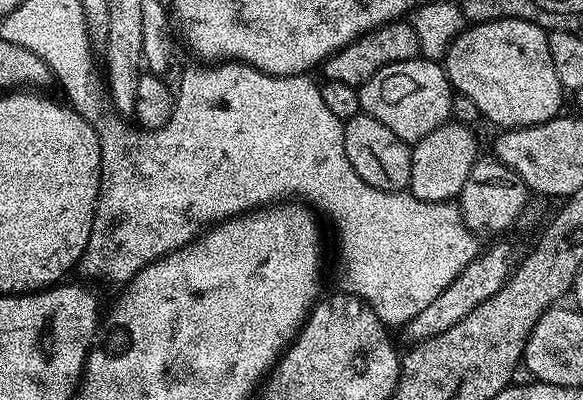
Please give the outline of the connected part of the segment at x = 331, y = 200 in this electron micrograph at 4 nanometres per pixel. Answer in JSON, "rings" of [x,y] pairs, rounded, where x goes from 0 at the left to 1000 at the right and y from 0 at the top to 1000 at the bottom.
{"rings":[[[377,153],[372,168],[346,168],[329,163],[329,268],[309,268],[309,298],[302,298],[302,328],[295,328],[295,348],[250,348],[244,333],[230,333],[218,318],[214,300],[201,288],[197,275],[182,273],[175,253],[149,248],[142,233],[127,233],[122,265],[129,268],[144,298],[168,333],[172,355],[172,480],[165,505],[161,533],[161,563],[154,583],[154,603],[144,625],[141,668],[146,668],[158,688],[180,688],[196,708],[218,710],[244,670],[262,658],[276,638],[290,638],[295,628],[307,628],[321,615],[345,583],[358,575],[365,563],[383,560],[386,553],[419,543],[441,523],[458,520],[475,503],[501,503],[509,488],[516,510],[530,520],[551,528],[563,538],[563,548],[573,565],[583,568],[583,618],[597,645],[597,718],[595,725],[612,748],[623,750],[638,770],[648,795],[660,813],[688,808],[698,813],[707,798],[714,798],[727,780],[748,743],[758,735],[765,713],[806,663],[806,653],[816,645],[818,595],[796,560],[796,545],[789,538],[789,520],[780,505],[732,508],[717,493],[710,493],[700,478],[657,478],[642,473],[642,463],[628,463],[614,433],[607,433],[607,413],[600,413],[600,393],[593,388],[593,353],[590,350],[590,308],[566,273],[559,273],[559,253],[552,253],[552,233],[545,208],[520,188],[458,188],[444,178],[441,168],[431,168],[427,158],[413,153]]]}

